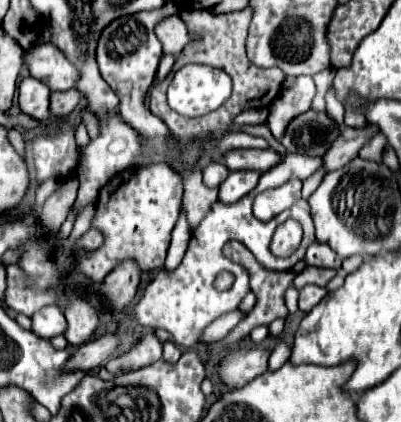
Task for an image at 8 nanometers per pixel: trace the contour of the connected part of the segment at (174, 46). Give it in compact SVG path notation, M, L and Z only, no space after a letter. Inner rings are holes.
M169 16L169 20L163 20L161 24L157 24L157 38L163 44L163 52L165 54L179 54L189 42L199 40L199 36L195 36L189 26L183 22L181 16Z

